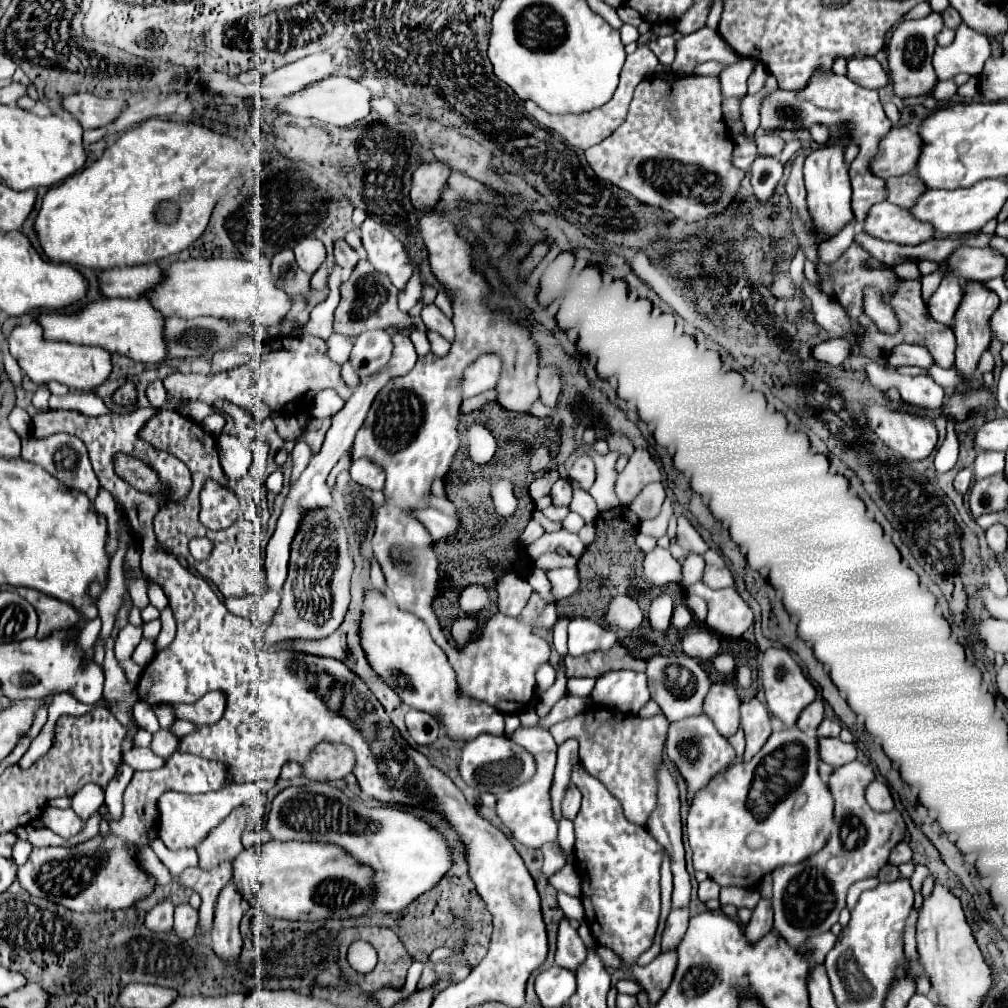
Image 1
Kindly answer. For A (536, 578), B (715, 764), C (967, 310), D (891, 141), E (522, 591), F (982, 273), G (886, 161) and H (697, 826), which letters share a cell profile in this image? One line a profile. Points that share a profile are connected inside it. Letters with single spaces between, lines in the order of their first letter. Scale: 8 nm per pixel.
A
B
C
D G
E
F
H

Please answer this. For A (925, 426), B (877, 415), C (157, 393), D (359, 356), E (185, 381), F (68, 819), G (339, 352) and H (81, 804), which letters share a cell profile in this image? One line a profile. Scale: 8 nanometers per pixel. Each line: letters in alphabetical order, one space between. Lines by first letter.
A B
C
D
E
F
G
H

